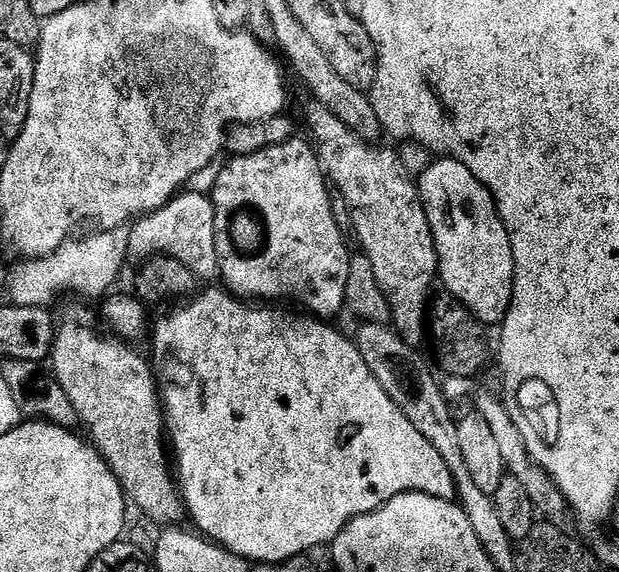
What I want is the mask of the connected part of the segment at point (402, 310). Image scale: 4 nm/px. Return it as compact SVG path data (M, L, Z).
M314 100L308 103L307 126L311 129L310 141L313 143L315 153L319 156L319 165L323 167L324 175L337 194L339 189L339 194L343 197L348 212L351 213L355 234L363 245L360 246L362 253L366 254L369 264L373 264L377 284L381 284L381 292L385 292L385 300L389 300L390 325L405 339L407 345L422 347L423 334L425 338L429 330L429 303L433 298L431 285L436 285L437 282L439 257L416 179L413 174L411 178L406 164L399 159L397 151L390 150L387 146L375 146L379 144L357 136L357 132L341 124L341 120L337 120L337 116L333 116L333 112L329 112L325 104Z

